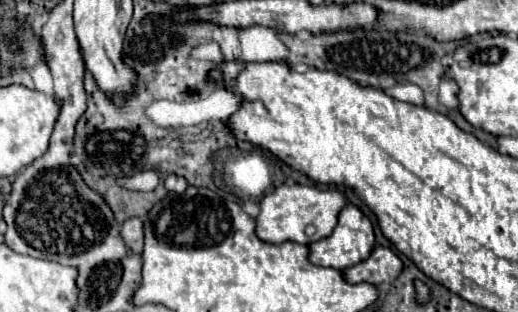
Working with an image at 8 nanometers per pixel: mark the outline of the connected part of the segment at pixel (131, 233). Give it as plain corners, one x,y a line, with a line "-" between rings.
137,217
127,219
121,225
121,239
135,255
139,255
143,251
143,223
141,223
141,219
137,219

